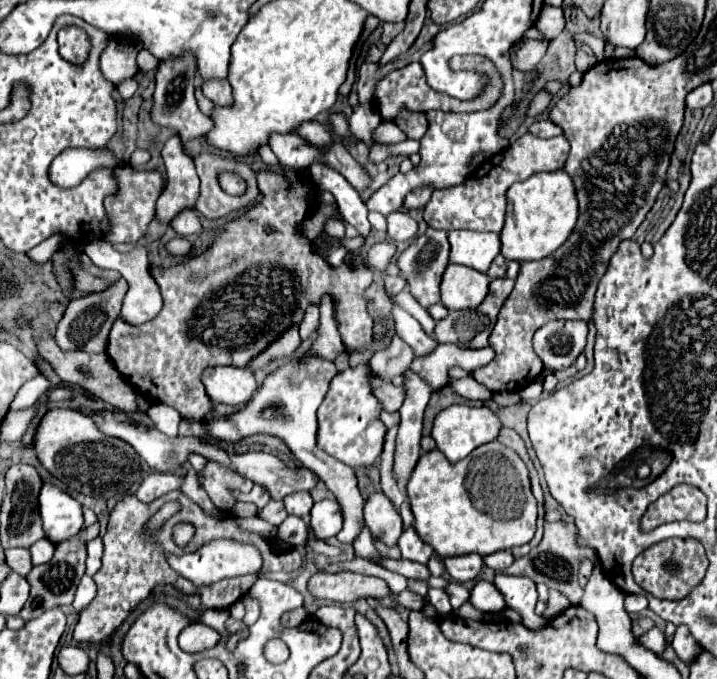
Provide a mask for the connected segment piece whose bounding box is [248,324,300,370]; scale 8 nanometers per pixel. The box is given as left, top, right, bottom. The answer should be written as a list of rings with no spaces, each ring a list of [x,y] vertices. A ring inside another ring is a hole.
[[[298,324],[286,328],[282,334],[278,334],[278,338],[272,342],[272,348],[266,348],[264,354],[258,354],[250,360],[250,370],[256,370],[260,366],[264,366],[266,362],[270,362],[272,358],[280,358],[280,356],[288,356],[292,354],[296,348],[300,346],[300,334],[298,334]]]

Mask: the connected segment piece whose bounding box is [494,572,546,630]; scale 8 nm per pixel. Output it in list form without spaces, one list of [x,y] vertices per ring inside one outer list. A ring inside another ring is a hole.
[[[498,572],[494,578],[494,586],[504,596],[506,608],[520,614],[524,626],[536,630],[546,625],[546,620],[534,612],[538,594],[536,594],[536,584],[528,580],[528,576],[508,576]]]

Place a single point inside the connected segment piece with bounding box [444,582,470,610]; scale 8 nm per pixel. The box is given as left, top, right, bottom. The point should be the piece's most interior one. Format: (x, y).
(458, 595)

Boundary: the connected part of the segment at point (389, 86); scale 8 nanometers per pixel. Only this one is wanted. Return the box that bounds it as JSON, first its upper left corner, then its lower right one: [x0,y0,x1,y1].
[374,62,502,120]

